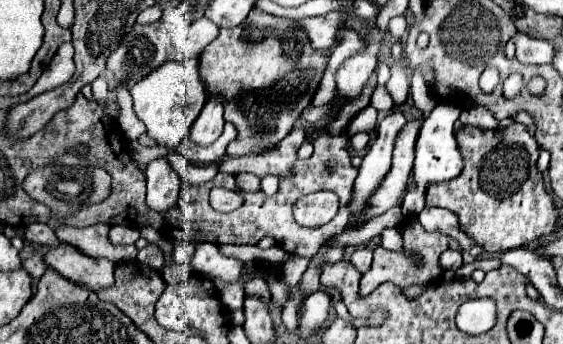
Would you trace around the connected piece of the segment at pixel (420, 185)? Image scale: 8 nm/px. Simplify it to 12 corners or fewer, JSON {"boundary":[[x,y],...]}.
{"boundary":[[439,102],[415,142],[403,216],[425,208],[433,176],[463,170],[455,140],[461,108]]}

